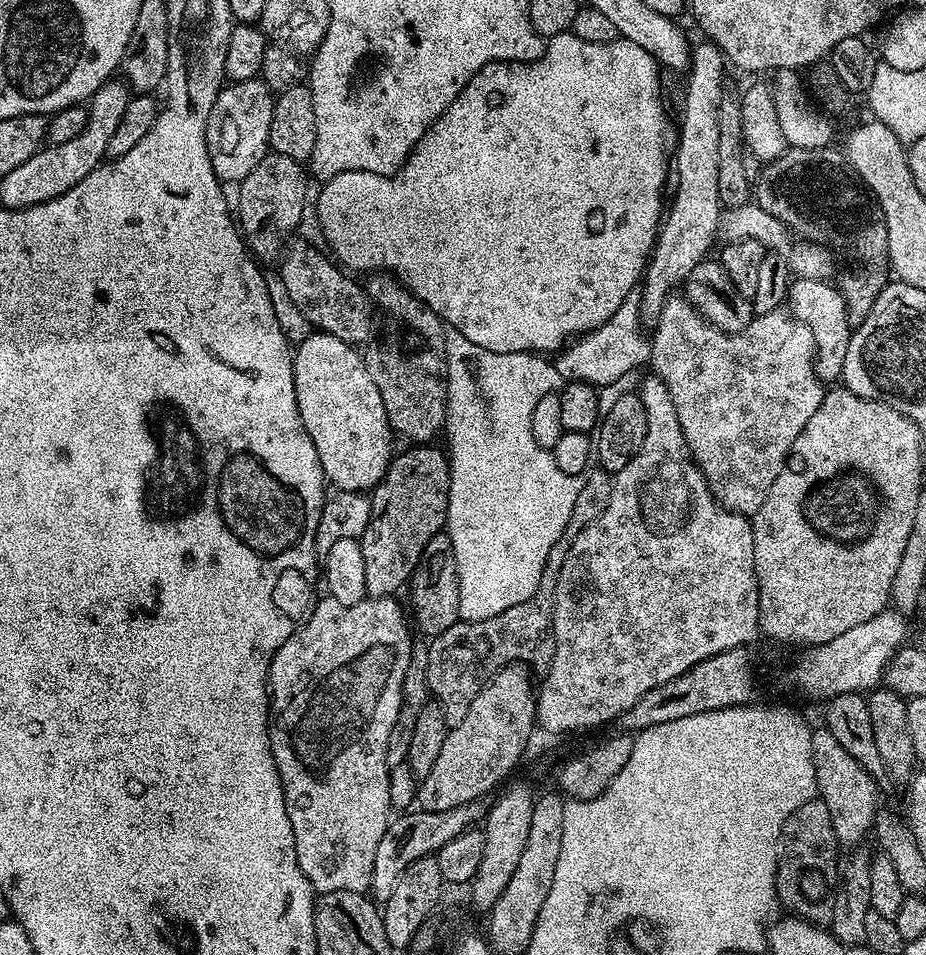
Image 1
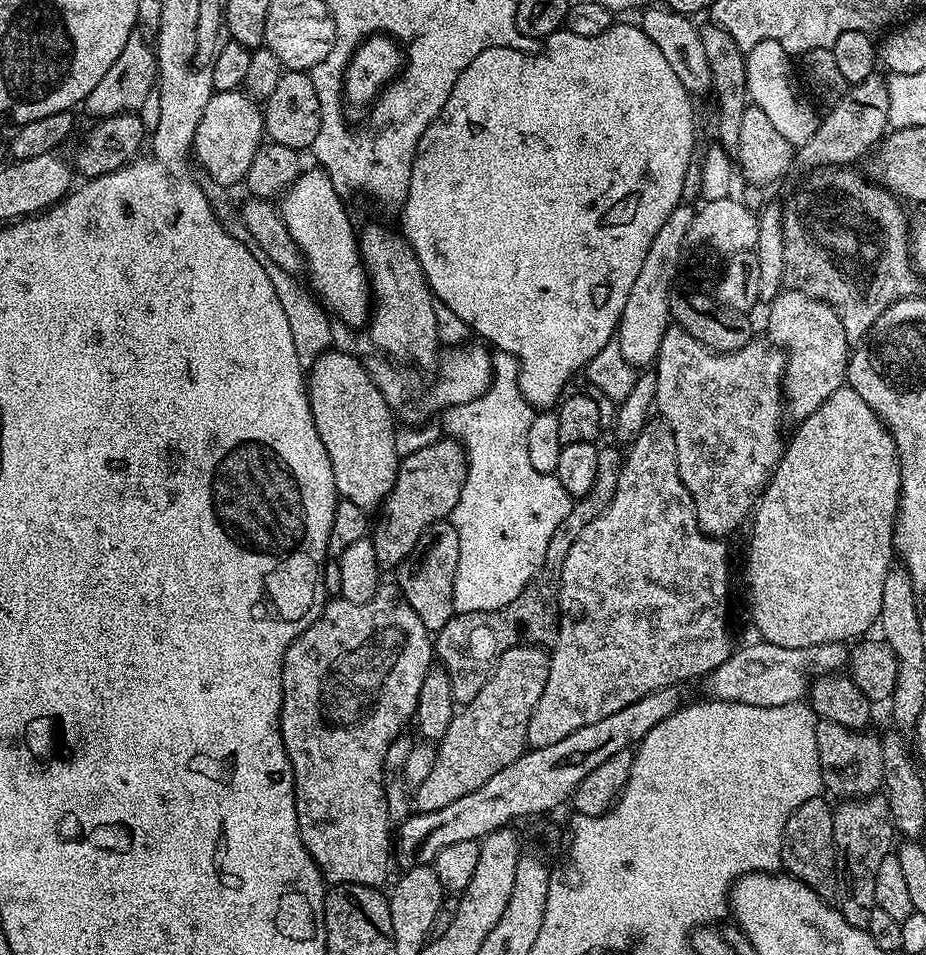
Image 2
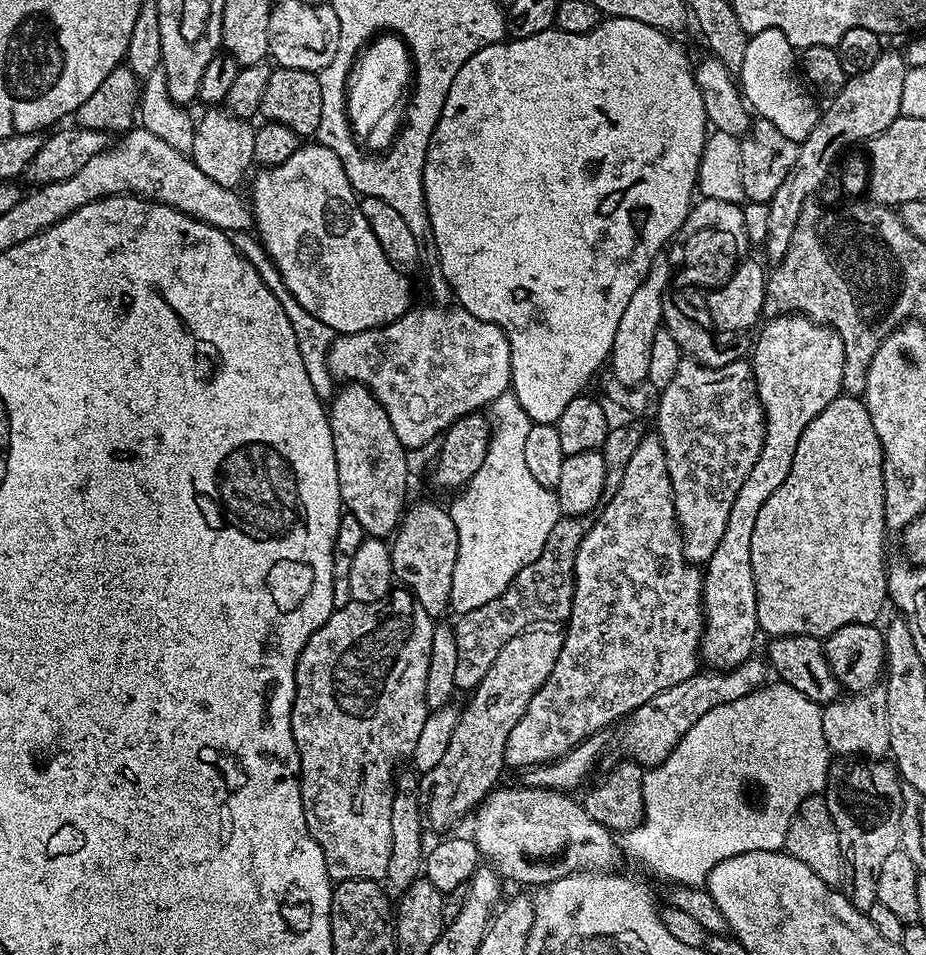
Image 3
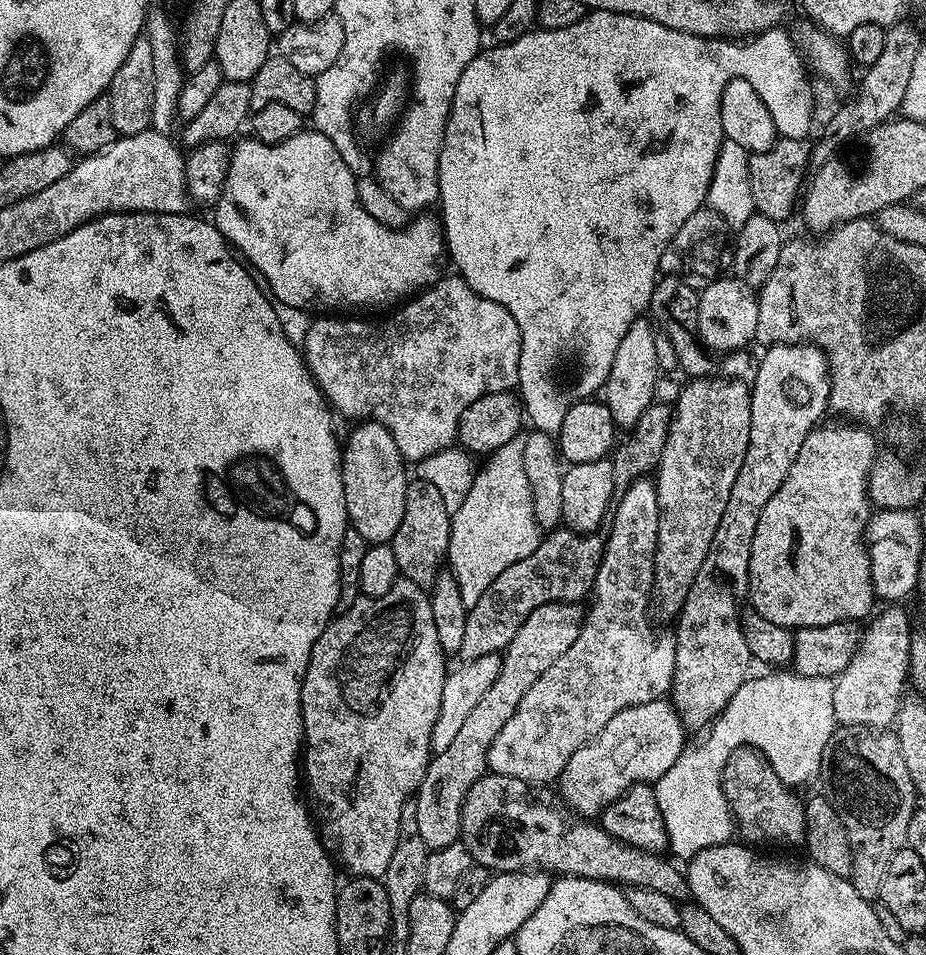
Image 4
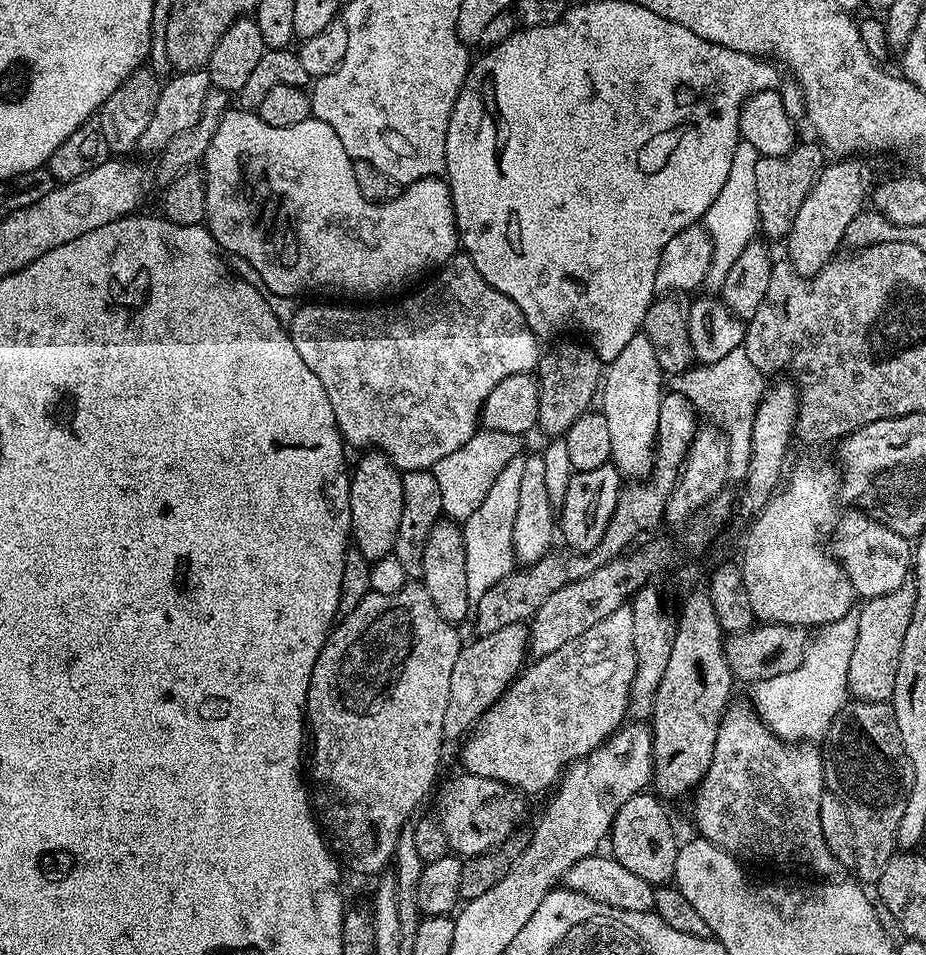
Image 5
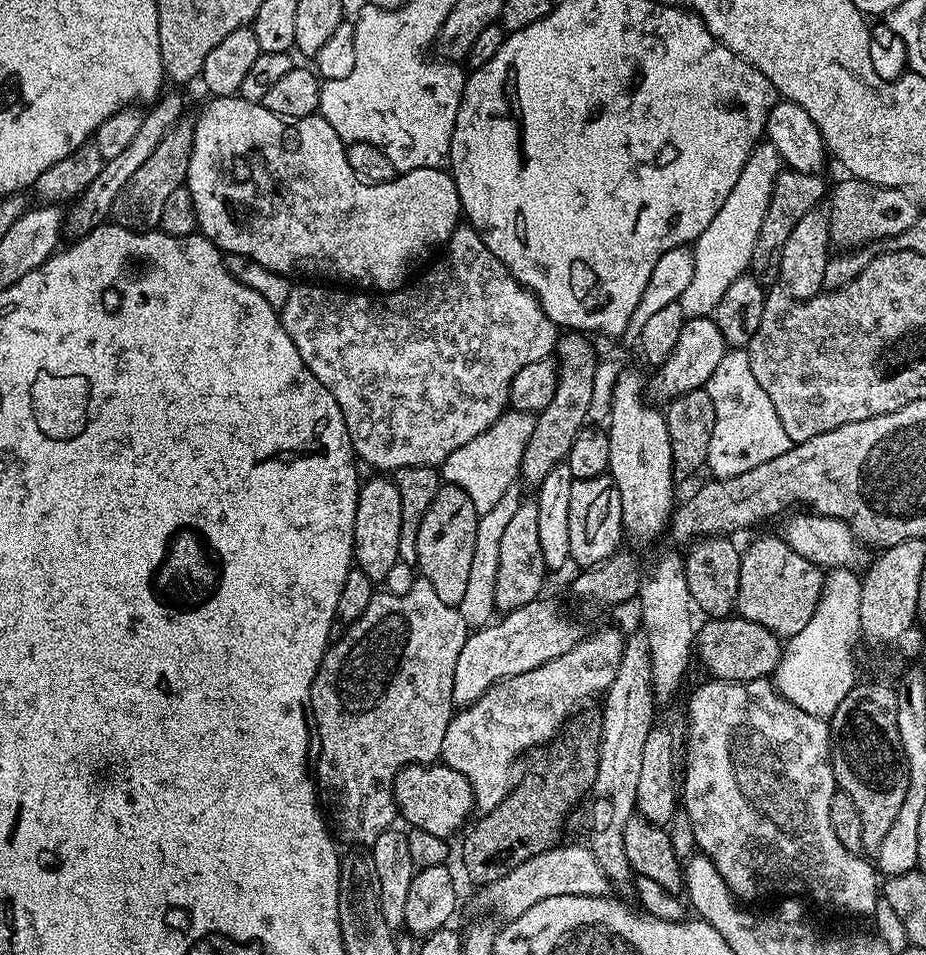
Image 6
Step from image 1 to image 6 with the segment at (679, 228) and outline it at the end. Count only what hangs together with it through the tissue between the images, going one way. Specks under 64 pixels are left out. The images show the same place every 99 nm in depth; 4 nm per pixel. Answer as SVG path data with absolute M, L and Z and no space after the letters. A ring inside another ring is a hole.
M621 371L614 386L612 414L606 428L610 438L608 472L618 486L622 498L624 531L636 540L652 540L663 532L665 535L674 511L674 503L672 504L674 465L668 422L661 409L659 412L658 409L651 408L656 406L645 399L645 392L645 377L640 377L636 372Z

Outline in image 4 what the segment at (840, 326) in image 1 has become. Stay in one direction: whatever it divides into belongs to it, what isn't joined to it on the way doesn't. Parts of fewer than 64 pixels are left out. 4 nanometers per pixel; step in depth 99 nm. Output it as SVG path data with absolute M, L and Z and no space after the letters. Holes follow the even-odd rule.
M801 342L774 344L765 347L763 352L764 357L761 355L756 365L756 376L750 381L750 446L746 450L742 470L738 470L738 478L730 489L726 510L722 510L722 522L718 522L718 530L714 530L710 554L706 554L702 567L698 569L698 578L694 578L694 586L690 586L690 594L686 594L686 602L675 621L676 653L670 703L676 708L676 713L688 730L707 729L716 719L716 715L730 702L730 698L734 698L738 686L742 686L749 679L748 664L753 663L753 658L750 646L746 646L746 638L742 635L742 604L736 601L736 596L743 597L748 590L750 546L754 546L754 530L758 530L758 518L766 507L766 502L770 502L778 486L786 482L786 474L790 474L790 466L794 466L794 458L798 458L798 450L802 450L806 434L810 434L810 430L825 419L824 412L829 411L828 359L821 348Z

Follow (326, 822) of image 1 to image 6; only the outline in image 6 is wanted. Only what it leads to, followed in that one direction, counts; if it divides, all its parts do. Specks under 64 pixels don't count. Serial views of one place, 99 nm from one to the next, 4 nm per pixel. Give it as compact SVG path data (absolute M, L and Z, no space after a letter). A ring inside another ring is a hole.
M416 578L410 590L401 597L380 590L370 598L370 606L362 610L362 614L344 631L343 636L335 642L329 643L324 660L320 664L318 674L310 690L310 720L314 725L314 732L320 735L320 753L314 756L314 783L318 789L319 799L322 801L323 811L334 829L335 835L341 841L352 844L348 846L371 846L387 828L393 827L398 820L396 799L392 797L392 781L396 773L401 772L408 764L434 764L441 759L442 738L446 738L446 726L450 726L454 715L452 691L454 690L454 666L458 666L458 654L462 654L462 646L470 634L468 623L462 618L459 607L442 602L434 591L434 586L423 578Z

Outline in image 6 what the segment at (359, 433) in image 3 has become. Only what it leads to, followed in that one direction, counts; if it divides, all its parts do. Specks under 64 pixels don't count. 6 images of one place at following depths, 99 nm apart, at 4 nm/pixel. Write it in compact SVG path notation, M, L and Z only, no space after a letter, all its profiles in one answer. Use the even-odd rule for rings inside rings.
M376 474L373 480L365 479L360 485L356 521L354 522L354 564L374 582L384 582L394 564L400 560L398 538L402 534L402 498L398 498L395 479Z

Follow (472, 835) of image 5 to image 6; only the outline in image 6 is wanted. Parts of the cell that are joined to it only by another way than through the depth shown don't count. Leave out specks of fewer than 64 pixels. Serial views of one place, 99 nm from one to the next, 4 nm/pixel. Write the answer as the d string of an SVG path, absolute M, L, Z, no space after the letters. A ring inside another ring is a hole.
M443 762L406 765L392 781L392 797L396 799L399 815L408 826L426 830L426 834L438 834L438 838L443 840L452 838L464 823L467 825L468 815L474 812L470 782Z

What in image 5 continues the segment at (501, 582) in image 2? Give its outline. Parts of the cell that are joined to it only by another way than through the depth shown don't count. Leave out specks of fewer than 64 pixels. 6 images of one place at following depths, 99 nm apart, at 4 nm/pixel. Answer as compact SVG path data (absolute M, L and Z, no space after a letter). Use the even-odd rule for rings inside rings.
M513 458L506 466L502 466L502 474L494 478L494 486L490 486L486 498L482 498L482 504L478 506L478 510L474 510L474 514L470 514L470 518L463 521L462 531L466 546L466 594L469 601L480 600L486 594L486 590L494 586L494 582L502 582L514 571L514 565L517 563L514 554L514 518L518 515L518 493L522 482L523 465L523 459Z

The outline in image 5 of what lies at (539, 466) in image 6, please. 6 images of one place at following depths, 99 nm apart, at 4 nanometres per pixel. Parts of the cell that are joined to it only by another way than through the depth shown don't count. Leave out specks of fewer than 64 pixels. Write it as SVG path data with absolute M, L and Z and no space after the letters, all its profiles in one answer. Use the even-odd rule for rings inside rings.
M587 343L560 344L543 353L538 365L540 382L540 405L538 414L539 431L544 431L548 438L563 437L574 426L574 421L593 407L592 399L597 399L598 389L602 384L602 361Z

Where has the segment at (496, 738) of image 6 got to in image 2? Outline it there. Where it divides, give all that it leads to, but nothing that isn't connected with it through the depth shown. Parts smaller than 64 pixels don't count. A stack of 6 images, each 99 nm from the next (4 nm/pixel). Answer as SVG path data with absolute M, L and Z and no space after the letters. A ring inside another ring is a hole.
M649 419L640 436L627 449L620 465L618 490L614 490L614 502L582 534L578 534L578 542L570 546L570 554L566 554L566 562L560 571L560 628L558 638L550 652L550 678L546 678L546 690L542 690L542 698L538 698L538 706L534 706L534 714L530 714L528 723L528 748L551 746L553 742L562 742L566 734L574 734L574 730L582 730L582 726L590 726L590 722L598 722L598 718L606 718L606 714L614 714L622 710L622 706L630 706L630 702L638 702L638 698L646 698L654 690L662 690L671 684L689 682L697 676L703 678L712 672L734 651L732 636L728 633L728 591L732 588L732 564L728 561L728 548L723 539L707 536L700 528L694 510L694 502L690 498L690 490L678 478L678 458L674 446L674 434L663 419Z

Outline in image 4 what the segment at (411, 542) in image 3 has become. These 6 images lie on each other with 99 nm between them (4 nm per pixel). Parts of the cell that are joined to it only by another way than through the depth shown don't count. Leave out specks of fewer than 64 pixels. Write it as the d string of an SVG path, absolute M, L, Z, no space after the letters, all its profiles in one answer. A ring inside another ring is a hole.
M413 479L406 490L406 510L398 526L398 534L394 534L390 542L399 575L425 590L435 588L446 564L451 529L452 513L446 510L440 491L430 482Z

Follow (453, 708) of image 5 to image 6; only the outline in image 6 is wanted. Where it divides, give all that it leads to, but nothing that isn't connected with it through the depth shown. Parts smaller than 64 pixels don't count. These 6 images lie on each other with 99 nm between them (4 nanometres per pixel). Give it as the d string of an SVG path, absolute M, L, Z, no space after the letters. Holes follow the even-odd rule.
M544 599L531 600L518 610L503 613L495 622L468 635L462 646L462 654L458 654L458 666L454 666L452 702L457 709L469 708L478 702L478 698L482 698L482 694L486 694L488 688L501 680L526 674L526 670L534 670L554 658L562 658L566 650L585 639L586 632Z

